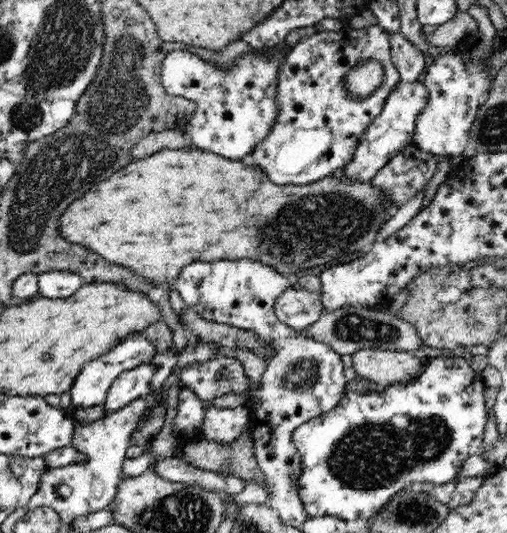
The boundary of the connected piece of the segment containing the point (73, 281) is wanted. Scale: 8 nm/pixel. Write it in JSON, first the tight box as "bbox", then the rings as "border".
{"bbox":[38,271,85,299],"border":[[[49,271],[38,278],[39,296],[49,299],[68,298],[85,284],[79,274],[68,271]]]}

